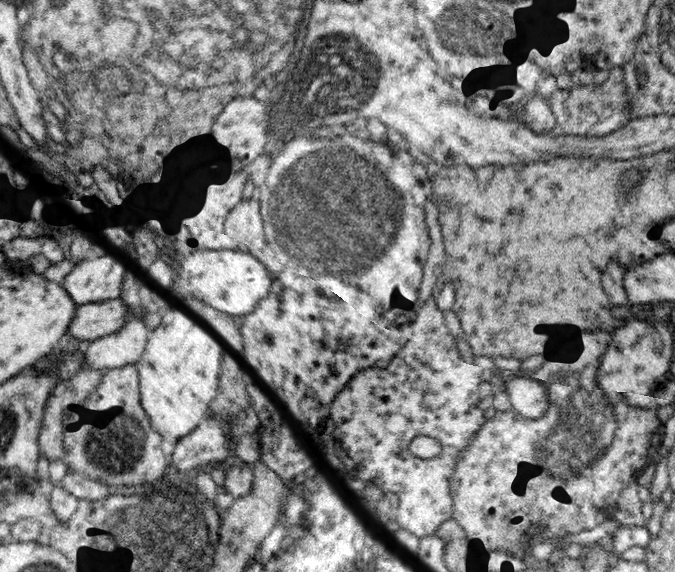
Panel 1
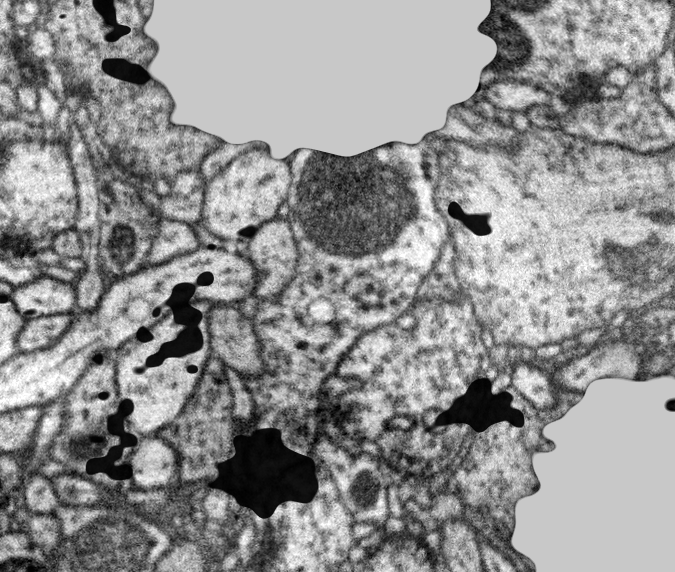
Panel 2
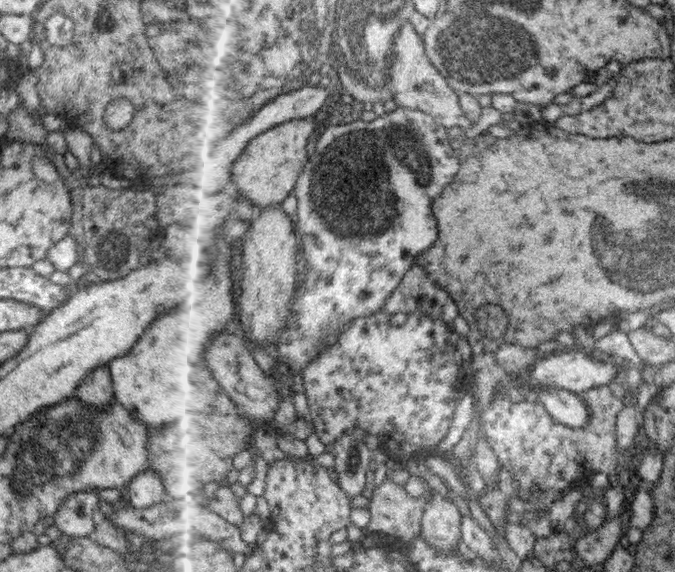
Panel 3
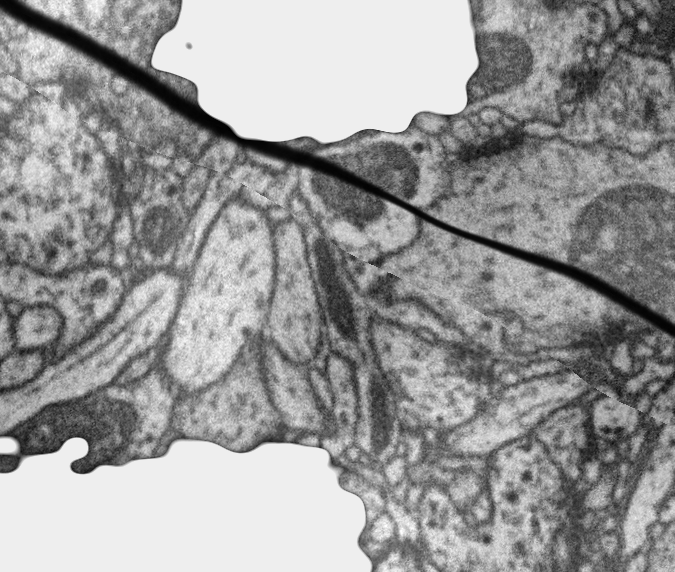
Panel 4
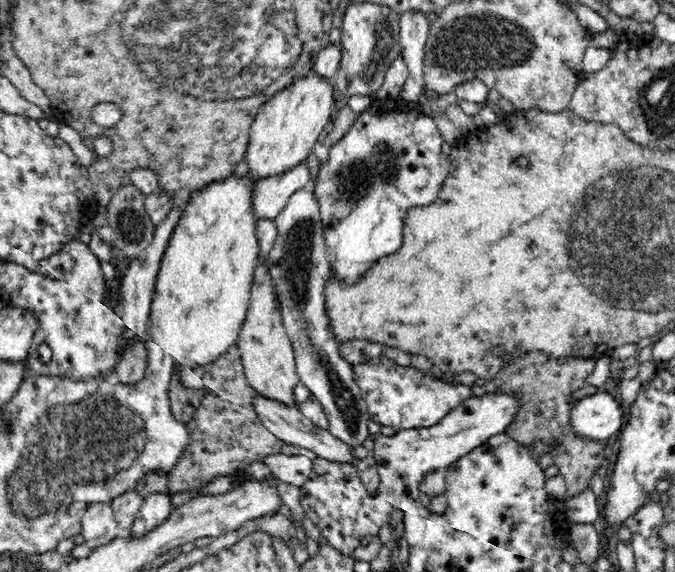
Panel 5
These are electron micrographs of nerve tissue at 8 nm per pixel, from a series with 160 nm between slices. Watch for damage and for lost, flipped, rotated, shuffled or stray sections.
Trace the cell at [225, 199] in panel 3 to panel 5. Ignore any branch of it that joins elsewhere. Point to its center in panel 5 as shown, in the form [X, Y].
[270, 197]

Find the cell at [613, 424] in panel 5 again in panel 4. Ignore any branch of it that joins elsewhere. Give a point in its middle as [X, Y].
[616, 416]

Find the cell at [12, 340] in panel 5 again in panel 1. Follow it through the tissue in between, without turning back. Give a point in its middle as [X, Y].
[93, 280]

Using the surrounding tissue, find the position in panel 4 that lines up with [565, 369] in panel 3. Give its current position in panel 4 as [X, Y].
[582, 366]

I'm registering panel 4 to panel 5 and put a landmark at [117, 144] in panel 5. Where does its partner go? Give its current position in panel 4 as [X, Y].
[131, 122]

